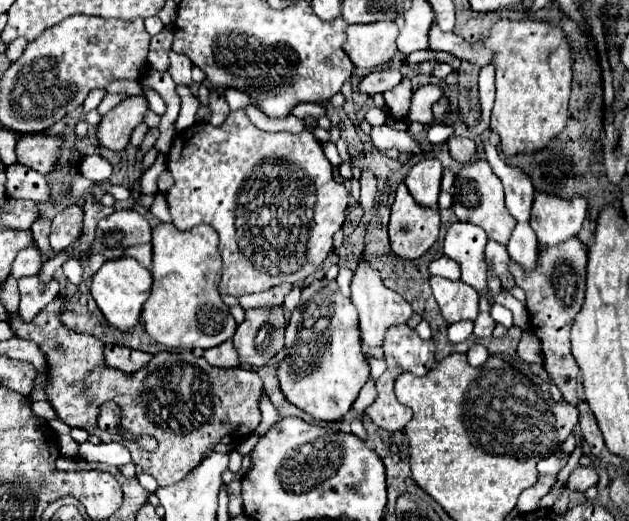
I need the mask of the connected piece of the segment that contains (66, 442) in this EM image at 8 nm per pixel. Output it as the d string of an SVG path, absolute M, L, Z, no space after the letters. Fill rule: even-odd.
M61 435L59 437L59 451L61 451L61 455L67 455L67 457L77 455L77 443L71 439L71 435Z

